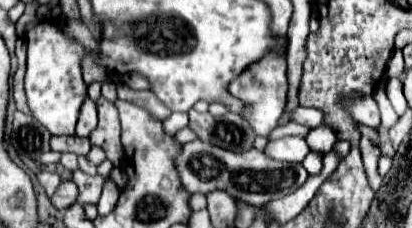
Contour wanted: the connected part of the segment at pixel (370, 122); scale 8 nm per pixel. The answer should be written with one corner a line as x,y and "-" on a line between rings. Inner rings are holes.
371,95
353,97
353,101
349,101
349,115
367,127
377,129
377,125
379,125
379,107

